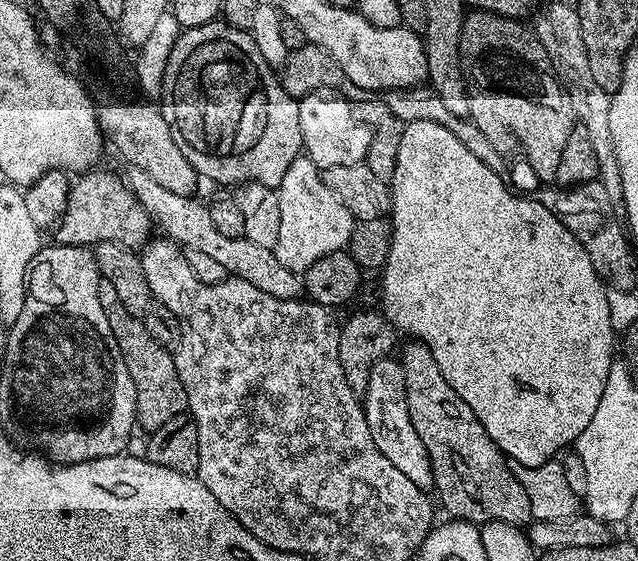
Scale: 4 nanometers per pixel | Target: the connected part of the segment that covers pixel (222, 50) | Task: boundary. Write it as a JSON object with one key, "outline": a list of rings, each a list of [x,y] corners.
{"outline":[[[222,21],[180,30],[164,69],[161,110],[177,149],[204,180],[212,179],[215,185],[260,183],[275,189],[303,151],[299,100],[285,93],[280,76],[271,71],[248,32]]]}

